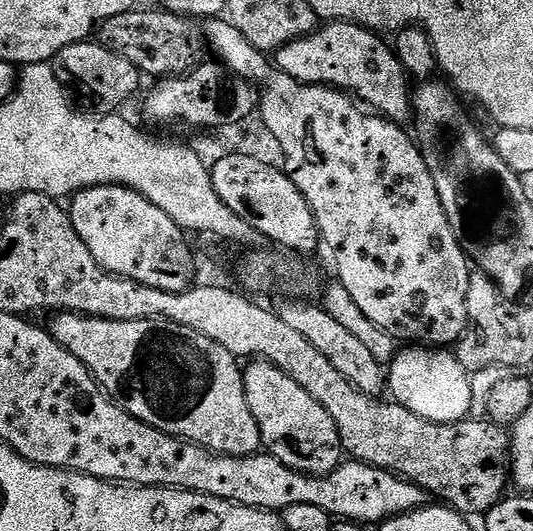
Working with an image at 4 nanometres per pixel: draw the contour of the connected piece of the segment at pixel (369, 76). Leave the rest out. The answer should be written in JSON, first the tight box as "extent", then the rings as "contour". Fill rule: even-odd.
{"extent":[273,21,413,125],"contour":[[[331,21],[311,34],[285,44],[274,52],[273,62],[298,83],[334,87],[350,93],[372,112],[393,123],[407,125],[413,119],[413,95],[409,87],[407,91],[409,76],[396,57],[392,44],[383,39],[386,38],[357,23]]]}

